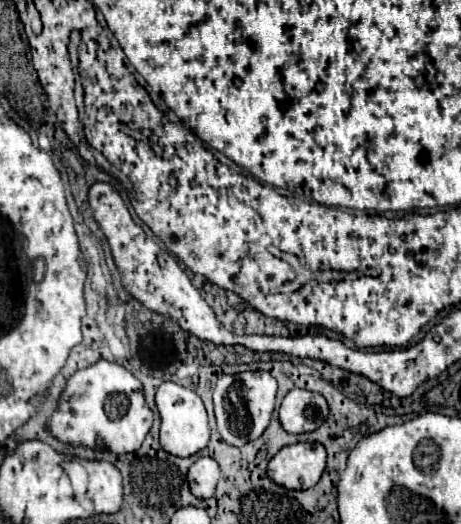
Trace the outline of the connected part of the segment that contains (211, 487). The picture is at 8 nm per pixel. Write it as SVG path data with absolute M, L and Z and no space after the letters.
M208 456L198 458L188 470L188 484L196 498L206 500L206 498L214 496L218 478L220 478L220 466L216 460L212 460Z

